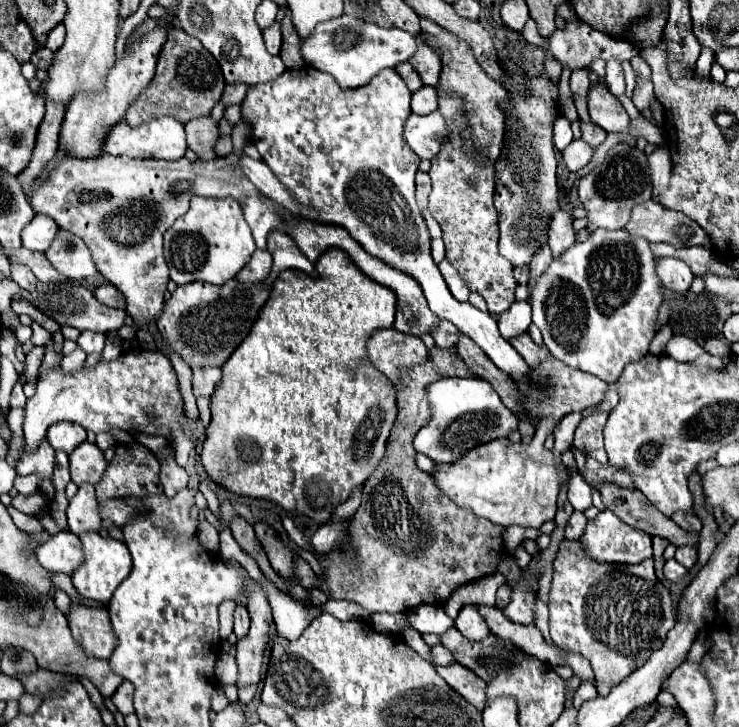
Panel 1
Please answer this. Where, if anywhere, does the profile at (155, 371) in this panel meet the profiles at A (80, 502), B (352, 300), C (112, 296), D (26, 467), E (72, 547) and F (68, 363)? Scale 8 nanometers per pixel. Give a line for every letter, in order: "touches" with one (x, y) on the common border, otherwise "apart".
A: apart
B: touches (205, 436)
C: apart
D: touches (36, 448)
E: apart
F: touches (69, 372)

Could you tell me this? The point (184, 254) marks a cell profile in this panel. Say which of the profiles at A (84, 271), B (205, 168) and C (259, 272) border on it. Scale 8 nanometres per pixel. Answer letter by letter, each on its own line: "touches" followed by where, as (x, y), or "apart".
A: apart
B: touches (182, 214)
C: touches (247, 263)

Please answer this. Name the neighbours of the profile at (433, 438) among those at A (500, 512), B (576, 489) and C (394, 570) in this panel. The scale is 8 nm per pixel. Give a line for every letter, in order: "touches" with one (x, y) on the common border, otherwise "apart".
A: touches (470, 450)
B: apart
C: touches (430, 414)

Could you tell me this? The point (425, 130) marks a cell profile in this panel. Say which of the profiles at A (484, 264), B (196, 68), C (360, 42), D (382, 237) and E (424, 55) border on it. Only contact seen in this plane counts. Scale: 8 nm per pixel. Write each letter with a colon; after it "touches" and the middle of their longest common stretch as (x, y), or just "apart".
A: touches (447, 135)
B: apart
C: apart
D: touches (406, 140)
E: apart

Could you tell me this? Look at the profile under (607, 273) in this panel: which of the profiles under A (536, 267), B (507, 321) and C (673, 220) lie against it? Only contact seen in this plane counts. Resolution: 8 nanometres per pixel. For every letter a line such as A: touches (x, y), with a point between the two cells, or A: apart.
A: touches (538, 278)
B: touches (531, 313)
C: touches (637, 235)

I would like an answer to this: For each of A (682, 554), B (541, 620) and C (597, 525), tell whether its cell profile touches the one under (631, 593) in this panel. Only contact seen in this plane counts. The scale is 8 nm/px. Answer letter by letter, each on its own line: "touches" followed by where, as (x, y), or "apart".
A: apart
B: touches (548, 624)
C: touches (607, 561)

